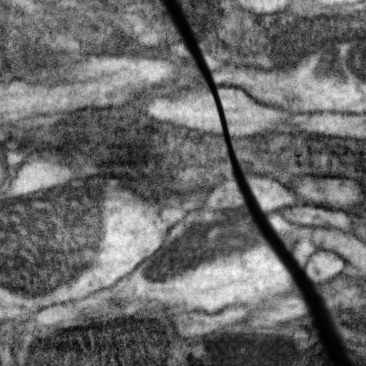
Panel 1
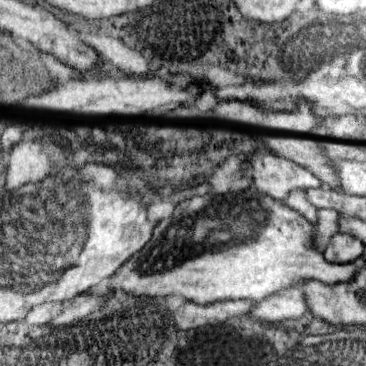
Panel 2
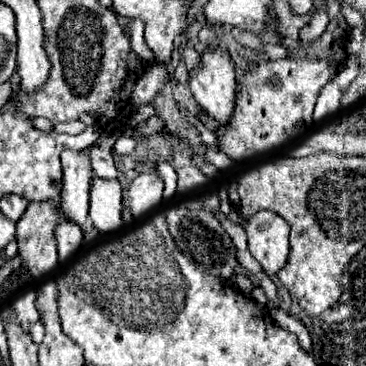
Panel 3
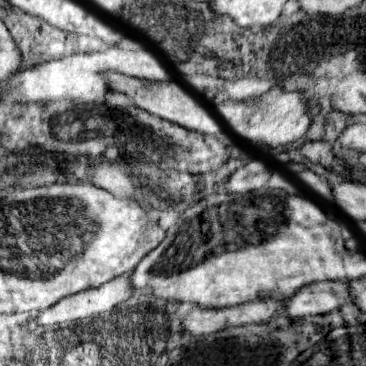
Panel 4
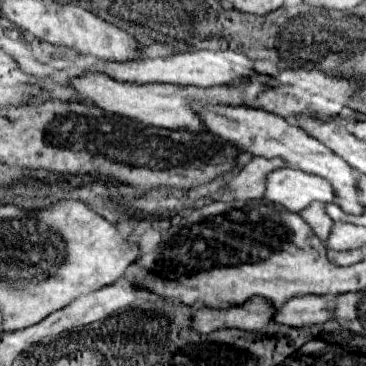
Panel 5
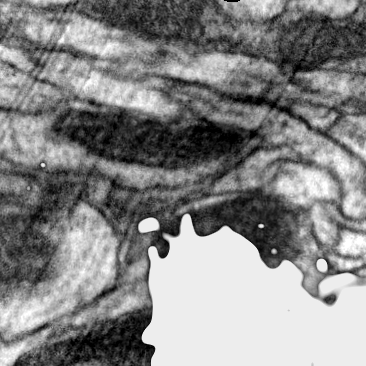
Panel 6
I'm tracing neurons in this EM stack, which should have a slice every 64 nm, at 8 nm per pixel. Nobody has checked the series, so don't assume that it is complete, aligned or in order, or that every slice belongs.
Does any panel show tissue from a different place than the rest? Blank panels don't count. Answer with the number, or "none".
3

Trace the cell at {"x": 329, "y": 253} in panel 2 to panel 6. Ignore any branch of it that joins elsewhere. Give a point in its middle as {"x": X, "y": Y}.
{"x": 343, "y": 265}

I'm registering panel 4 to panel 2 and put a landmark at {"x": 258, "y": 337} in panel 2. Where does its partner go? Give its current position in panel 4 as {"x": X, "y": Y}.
{"x": 272, "y": 340}

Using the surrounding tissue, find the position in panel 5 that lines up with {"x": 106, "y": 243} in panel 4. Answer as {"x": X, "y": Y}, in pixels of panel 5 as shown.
{"x": 88, "y": 256}

